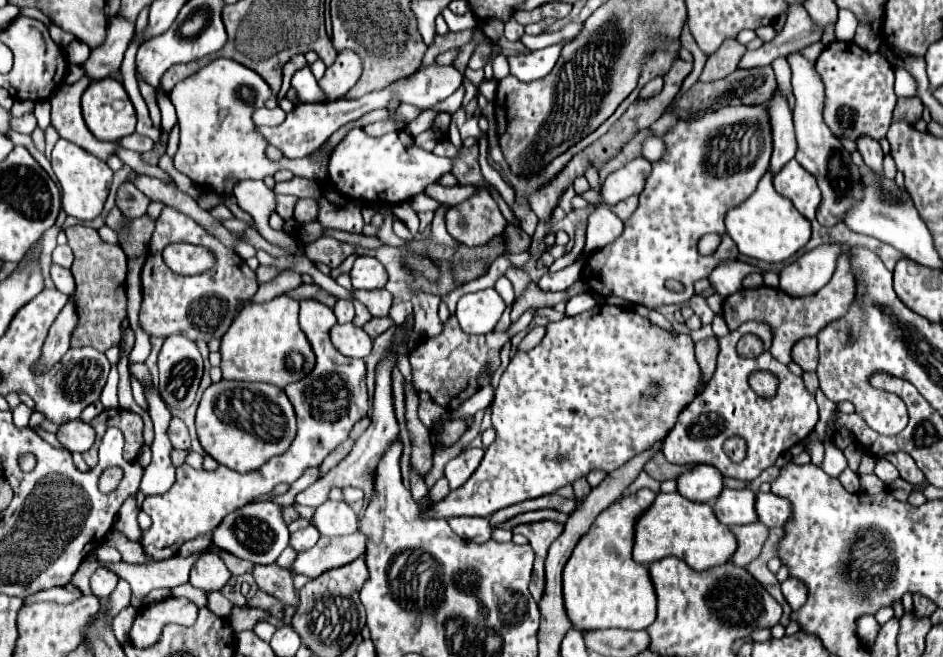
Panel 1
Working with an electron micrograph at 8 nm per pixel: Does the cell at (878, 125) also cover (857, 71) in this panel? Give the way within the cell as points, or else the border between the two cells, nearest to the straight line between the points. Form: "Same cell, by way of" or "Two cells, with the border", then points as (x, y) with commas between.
Same cell, by way of (876, 125)

